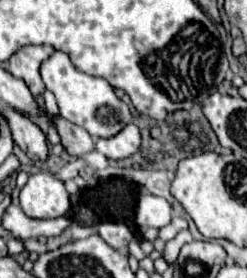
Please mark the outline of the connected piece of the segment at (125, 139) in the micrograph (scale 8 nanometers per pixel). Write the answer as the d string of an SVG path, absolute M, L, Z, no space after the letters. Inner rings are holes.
M128 123L116 137L98 139L96 149L108 159L124 159L136 153L140 147L140 129L134 123Z

